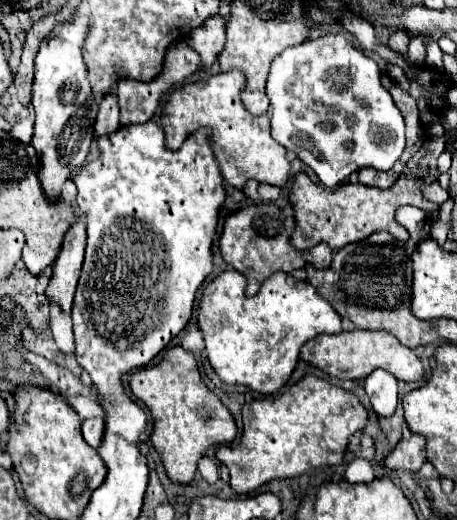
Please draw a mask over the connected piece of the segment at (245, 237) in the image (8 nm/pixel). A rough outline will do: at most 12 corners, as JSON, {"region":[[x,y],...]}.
{"region":[[274,204],[224,218],[220,254],[246,276],[246,296],[274,272],[314,264],[332,250],[296,252],[294,218]]}

